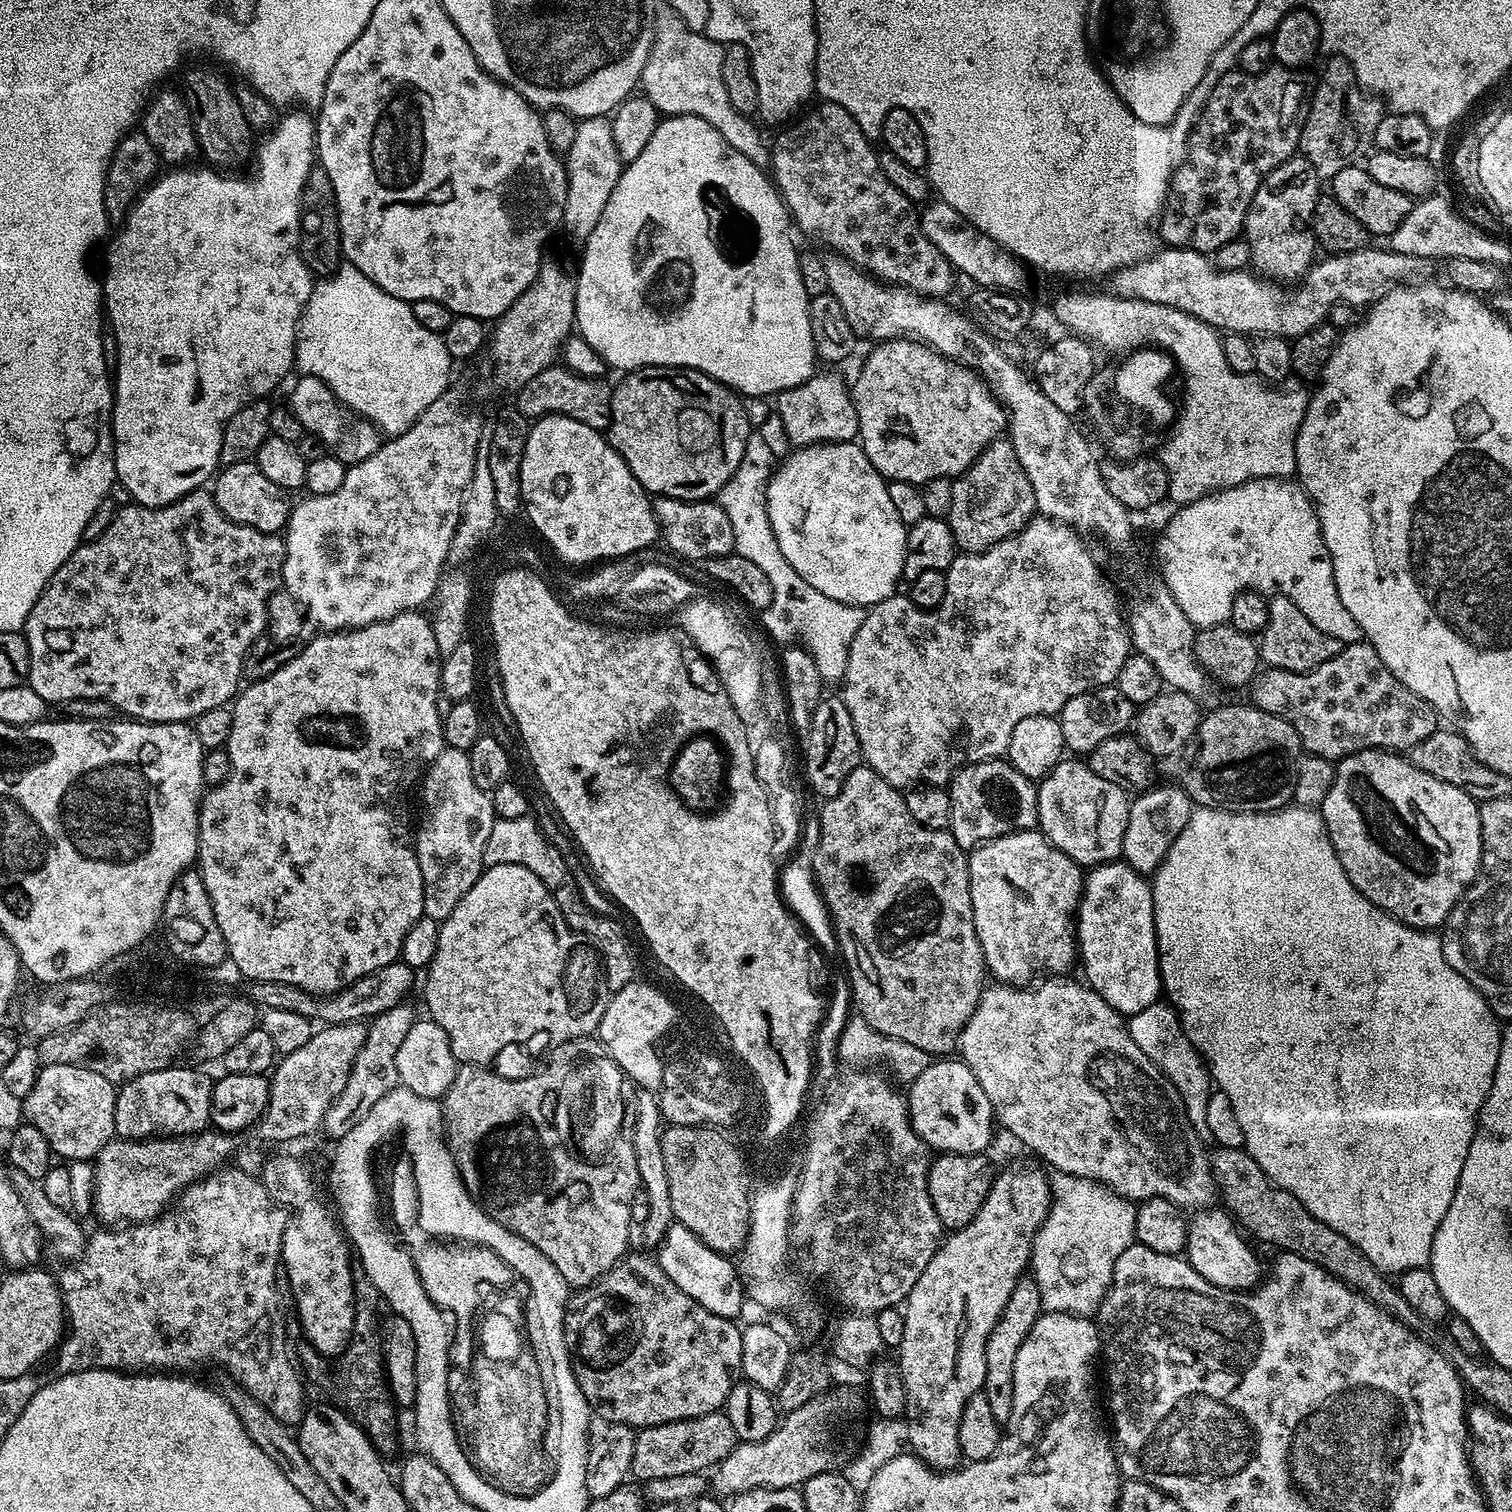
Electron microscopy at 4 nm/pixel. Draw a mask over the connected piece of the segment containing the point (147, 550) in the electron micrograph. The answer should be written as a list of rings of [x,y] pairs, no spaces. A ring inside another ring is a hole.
[[[207,487],[195,488],[193,492],[186,493],[181,500],[176,500],[173,504],[167,504],[161,508],[145,508],[143,504],[135,502],[128,502],[125,508],[124,505],[117,507],[116,517],[110,522],[110,526],[106,526],[106,530],[102,530],[102,534],[98,538],[81,543],[80,547],[72,551],[70,558],[66,558],[66,562],[62,562],[60,569],[49,578],[47,586],[44,587],[44,593],[38,598],[34,610],[30,610],[28,620],[24,623],[22,629],[22,635],[24,639],[28,641],[28,679],[26,682],[45,702],[55,702],[66,699],[104,700],[105,703],[115,709],[115,711],[116,708],[120,711],[117,713],[123,714],[125,717],[131,718],[137,722],[147,722],[150,724],[183,724],[185,722],[195,721],[196,717],[206,714],[206,710],[214,710],[214,706],[225,706],[237,695],[238,689],[241,687],[240,680],[242,681],[242,677],[244,676],[244,659],[248,653],[248,647],[250,647],[255,640],[259,640],[265,635],[268,626],[268,600],[280,589],[283,581],[283,565],[283,539],[275,532],[254,530],[250,526],[242,526],[238,522],[226,518],[222,514],[222,510],[218,510],[216,500],[212,497],[212,493]]]

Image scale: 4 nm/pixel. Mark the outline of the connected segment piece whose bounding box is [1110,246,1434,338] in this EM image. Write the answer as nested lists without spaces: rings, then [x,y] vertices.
[[[1369,246],[1351,252],[1350,254],[1329,255],[1328,260],[1321,259],[1313,263],[1308,269],[1307,276],[1295,285],[1293,292],[1283,292],[1279,283],[1273,282],[1252,270],[1243,272],[1222,272],[1215,263],[1212,264],[1207,255],[1196,252],[1192,248],[1167,247],[1163,252],[1159,251],[1148,257],[1147,260],[1139,260],[1137,264],[1129,264],[1126,268],[1112,273],[1110,283],[1111,291],[1121,301],[1131,302],[1145,300],[1151,304],[1170,306],[1177,313],[1185,312],[1202,322],[1211,324],[1221,333],[1243,332],[1252,338],[1261,336],[1283,336],[1295,338],[1306,334],[1311,328],[1323,324],[1328,319],[1328,312],[1335,304],[1351,304],[1353,306],[1371,306],[1385,296],[1386,293],[1405,284],[1415,284],[1423,281],[1434,268],[1433,261],[1423,260],[1420,256],[1407,256],[1389,250],[1387,247],[1375,248]]]

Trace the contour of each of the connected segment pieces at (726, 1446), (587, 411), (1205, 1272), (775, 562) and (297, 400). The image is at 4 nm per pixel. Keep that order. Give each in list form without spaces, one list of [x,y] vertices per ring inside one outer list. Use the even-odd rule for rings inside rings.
[[[723,1411],[641,1428],[636,1432],[631,1475],[643,1482],[654,1478],[674,1478],[678,1474],[704,1474],[720,1464],[737,1443],[734,1426],[730,1426],[730,1418],[726,1418]]]
[[[553,366],[542,370],[520,387],[515,393],[514,408],[532,422],[541,416],[565,416],[591,428],[604,430],[612,422],[612,394],[609,385],[604,385],[604,382],[600,378],[578,376],[563,366]]]
[[[1212,1206],[1197,1211],[1189,1219],[1184,1247],[1186,1259],[1194,1270],[1198,1270],[1198,1274],[1202,1274],[1202,1278],[1206,1278],[1206,1282],[1227,1292],[1249,1291],[1261,1283],[1260,1260],[1252,1253],[1251,1246],[1247,1244],[1249,1241],[1242,1235],[1237,1221],[1227,1211],[1218,1212],[1215,1208]]]
[[[754,430],[747,436],[746,450],[738,470],[734,472],[722,490],[716,495],[716,502],[726,510],[736,530],[735,555],[744,557],[762,569],[771,584],[771,604],[761,611],[763,631],[773,642],[790,644],[800,636],[806,649],[814,658],[819,676],[826,684],[843,681],[849,662],[849,646],[854,635],[867,616],[867,609],[852,604],[844,604],[818,594],[810,582],[802,578],[794,566],[790,565],[778,547],[773,528],[769,524],[768,484],[774,473],[774,452],[762,434]]]
[[[301,375],[300,381],[292,388],[292,412],[302,422],[305,433],[316,436],[331,455],[339,458],[346,465],[357,464],[370,458],[382,443],[379,431],[370,423],[347,410],[342,410],[342,405],[328,387],[313,376]]]

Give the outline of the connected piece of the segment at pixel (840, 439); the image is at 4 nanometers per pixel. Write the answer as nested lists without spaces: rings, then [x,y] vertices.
[[[817,371],[816,375],[811,376],[804,384],[781,392],[775,397],[775,415],[780,415],[780,424],[792,446],[846,444],[859,437],[858,414],[849,385],[844,385],[843,378],[832,372],[835,371]]]

